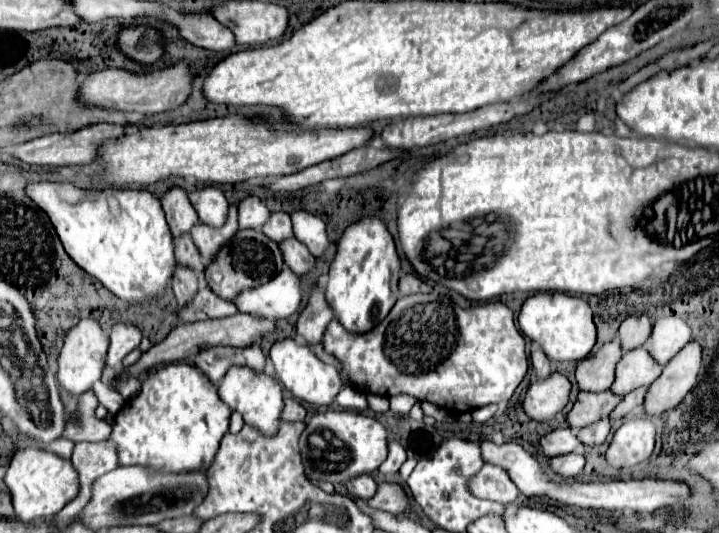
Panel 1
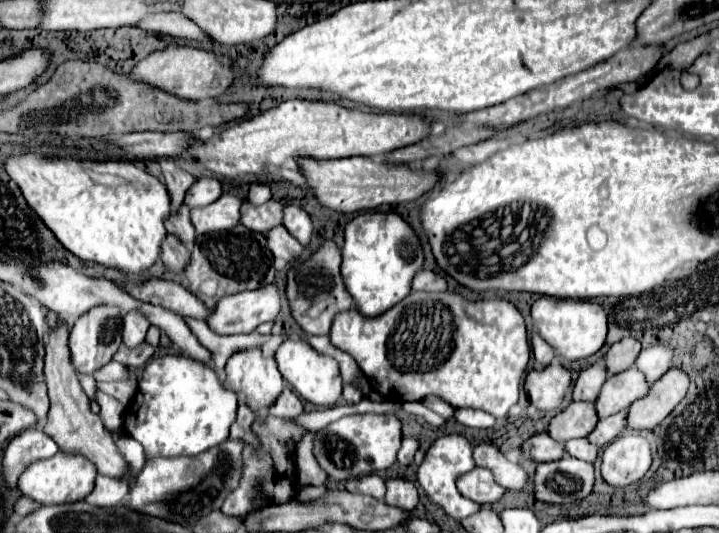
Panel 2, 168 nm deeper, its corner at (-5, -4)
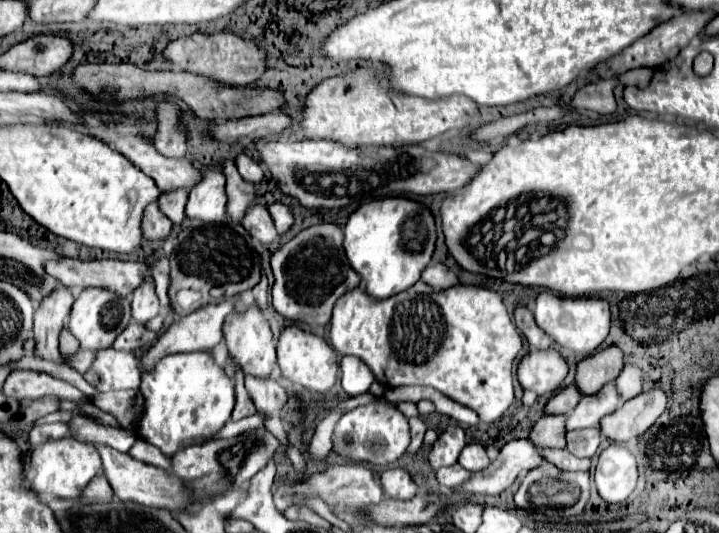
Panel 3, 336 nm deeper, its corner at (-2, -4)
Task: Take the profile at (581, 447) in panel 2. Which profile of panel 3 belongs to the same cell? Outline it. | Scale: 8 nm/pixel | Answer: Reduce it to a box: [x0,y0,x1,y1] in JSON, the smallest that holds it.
[542,449,590,471]

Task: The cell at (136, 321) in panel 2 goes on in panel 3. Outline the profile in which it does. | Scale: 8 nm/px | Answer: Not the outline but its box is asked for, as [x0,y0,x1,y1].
[132,279,160,325]

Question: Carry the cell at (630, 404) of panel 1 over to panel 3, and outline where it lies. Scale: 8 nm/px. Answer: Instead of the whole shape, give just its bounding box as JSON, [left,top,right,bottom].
[566,427,602,459]

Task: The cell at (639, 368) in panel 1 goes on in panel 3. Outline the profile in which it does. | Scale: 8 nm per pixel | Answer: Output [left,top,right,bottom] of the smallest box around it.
[566,383,622,429]

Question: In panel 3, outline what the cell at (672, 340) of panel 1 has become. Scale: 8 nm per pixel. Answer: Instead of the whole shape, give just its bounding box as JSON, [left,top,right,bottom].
[616,365,644,401]

